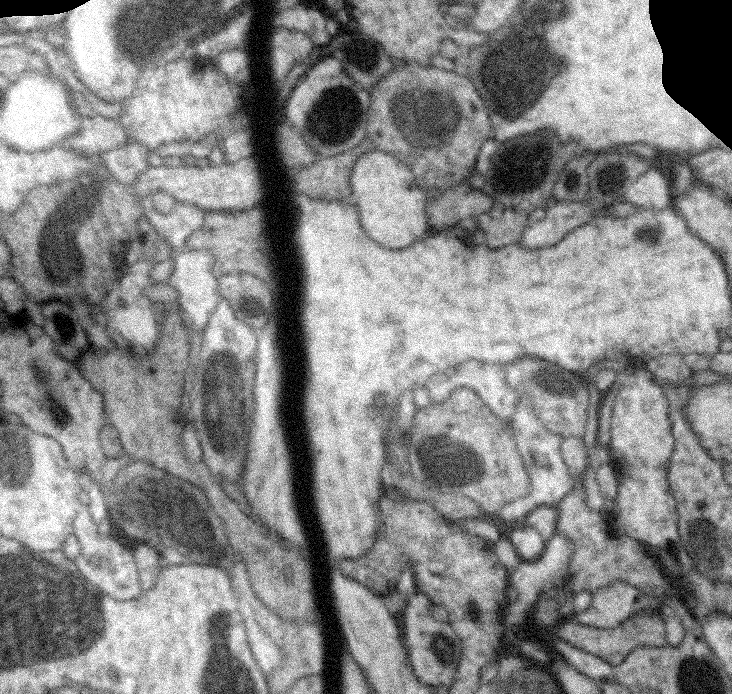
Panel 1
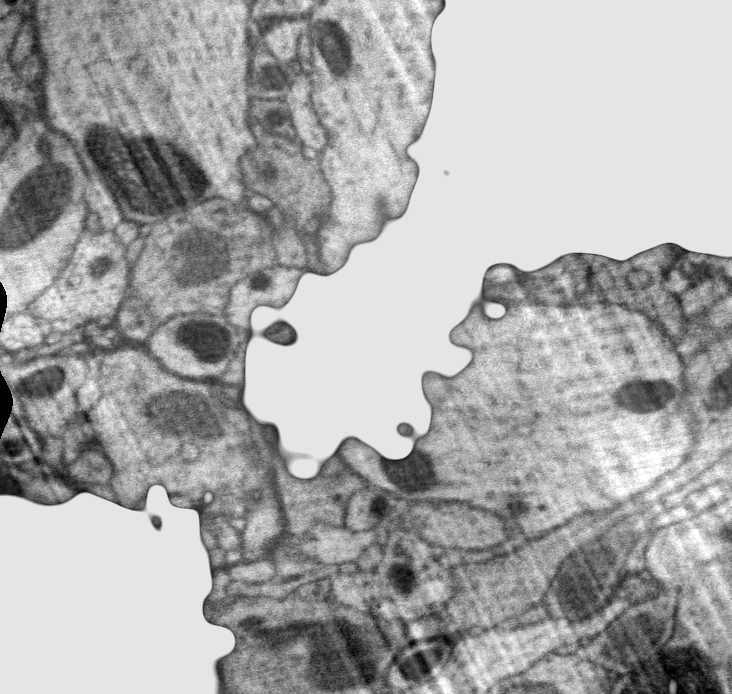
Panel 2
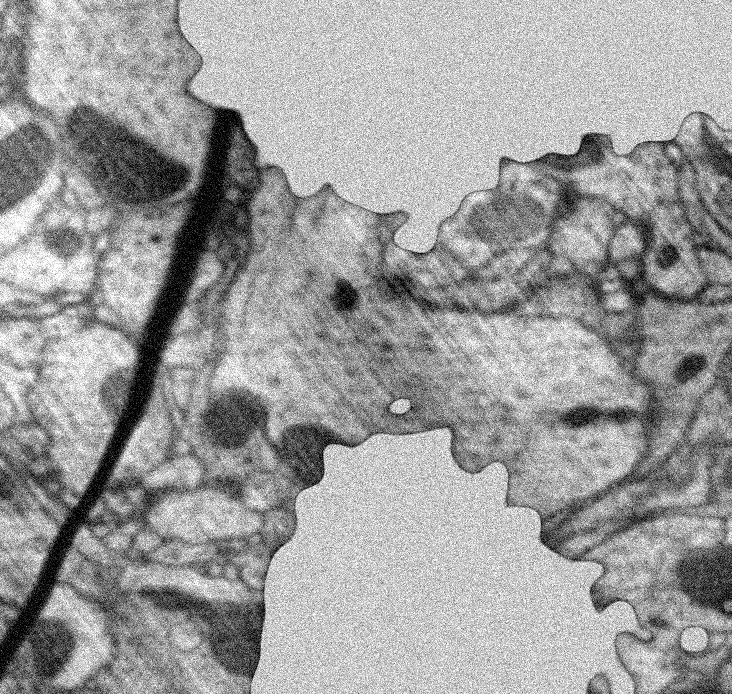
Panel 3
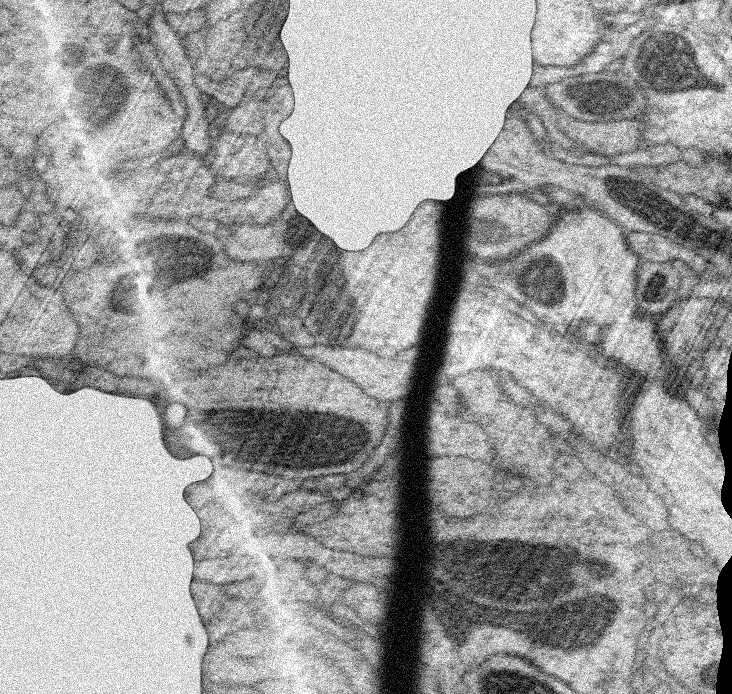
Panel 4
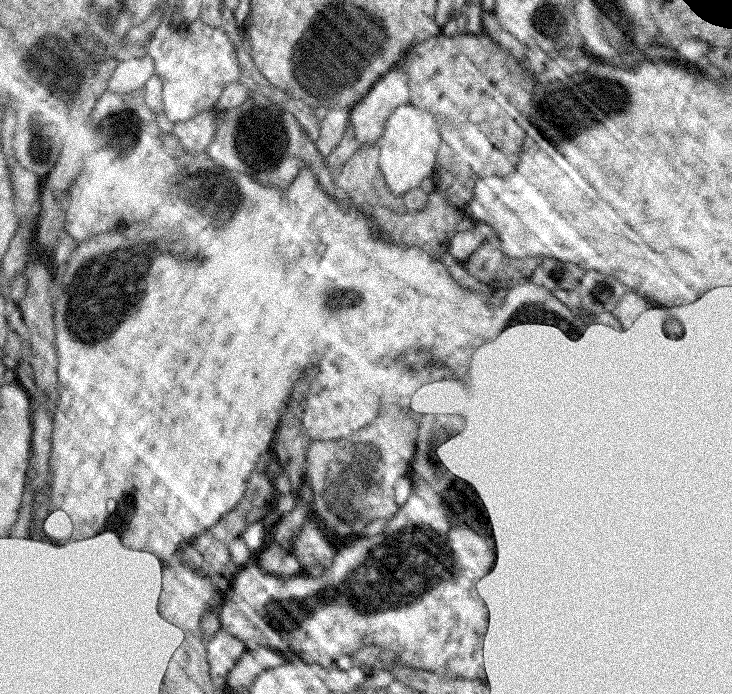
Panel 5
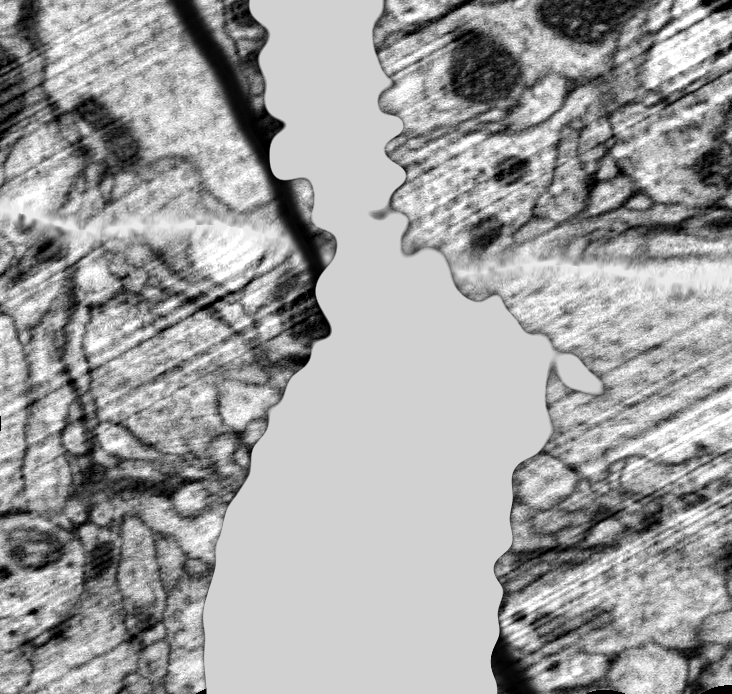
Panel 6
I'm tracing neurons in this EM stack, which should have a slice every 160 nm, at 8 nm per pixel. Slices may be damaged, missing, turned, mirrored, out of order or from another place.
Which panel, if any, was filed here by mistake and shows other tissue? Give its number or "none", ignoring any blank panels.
4

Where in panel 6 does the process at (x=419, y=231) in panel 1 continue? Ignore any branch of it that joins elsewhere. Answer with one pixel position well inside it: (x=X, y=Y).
(x=224, y=245)

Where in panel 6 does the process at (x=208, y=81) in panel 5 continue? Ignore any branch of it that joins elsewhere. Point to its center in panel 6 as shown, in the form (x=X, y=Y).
(x=241, y=403)

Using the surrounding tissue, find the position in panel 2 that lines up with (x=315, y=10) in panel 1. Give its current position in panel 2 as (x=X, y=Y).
(x=88, y=347)

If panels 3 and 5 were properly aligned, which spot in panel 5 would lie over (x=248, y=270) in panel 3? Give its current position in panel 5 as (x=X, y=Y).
(x=385, y=226)

